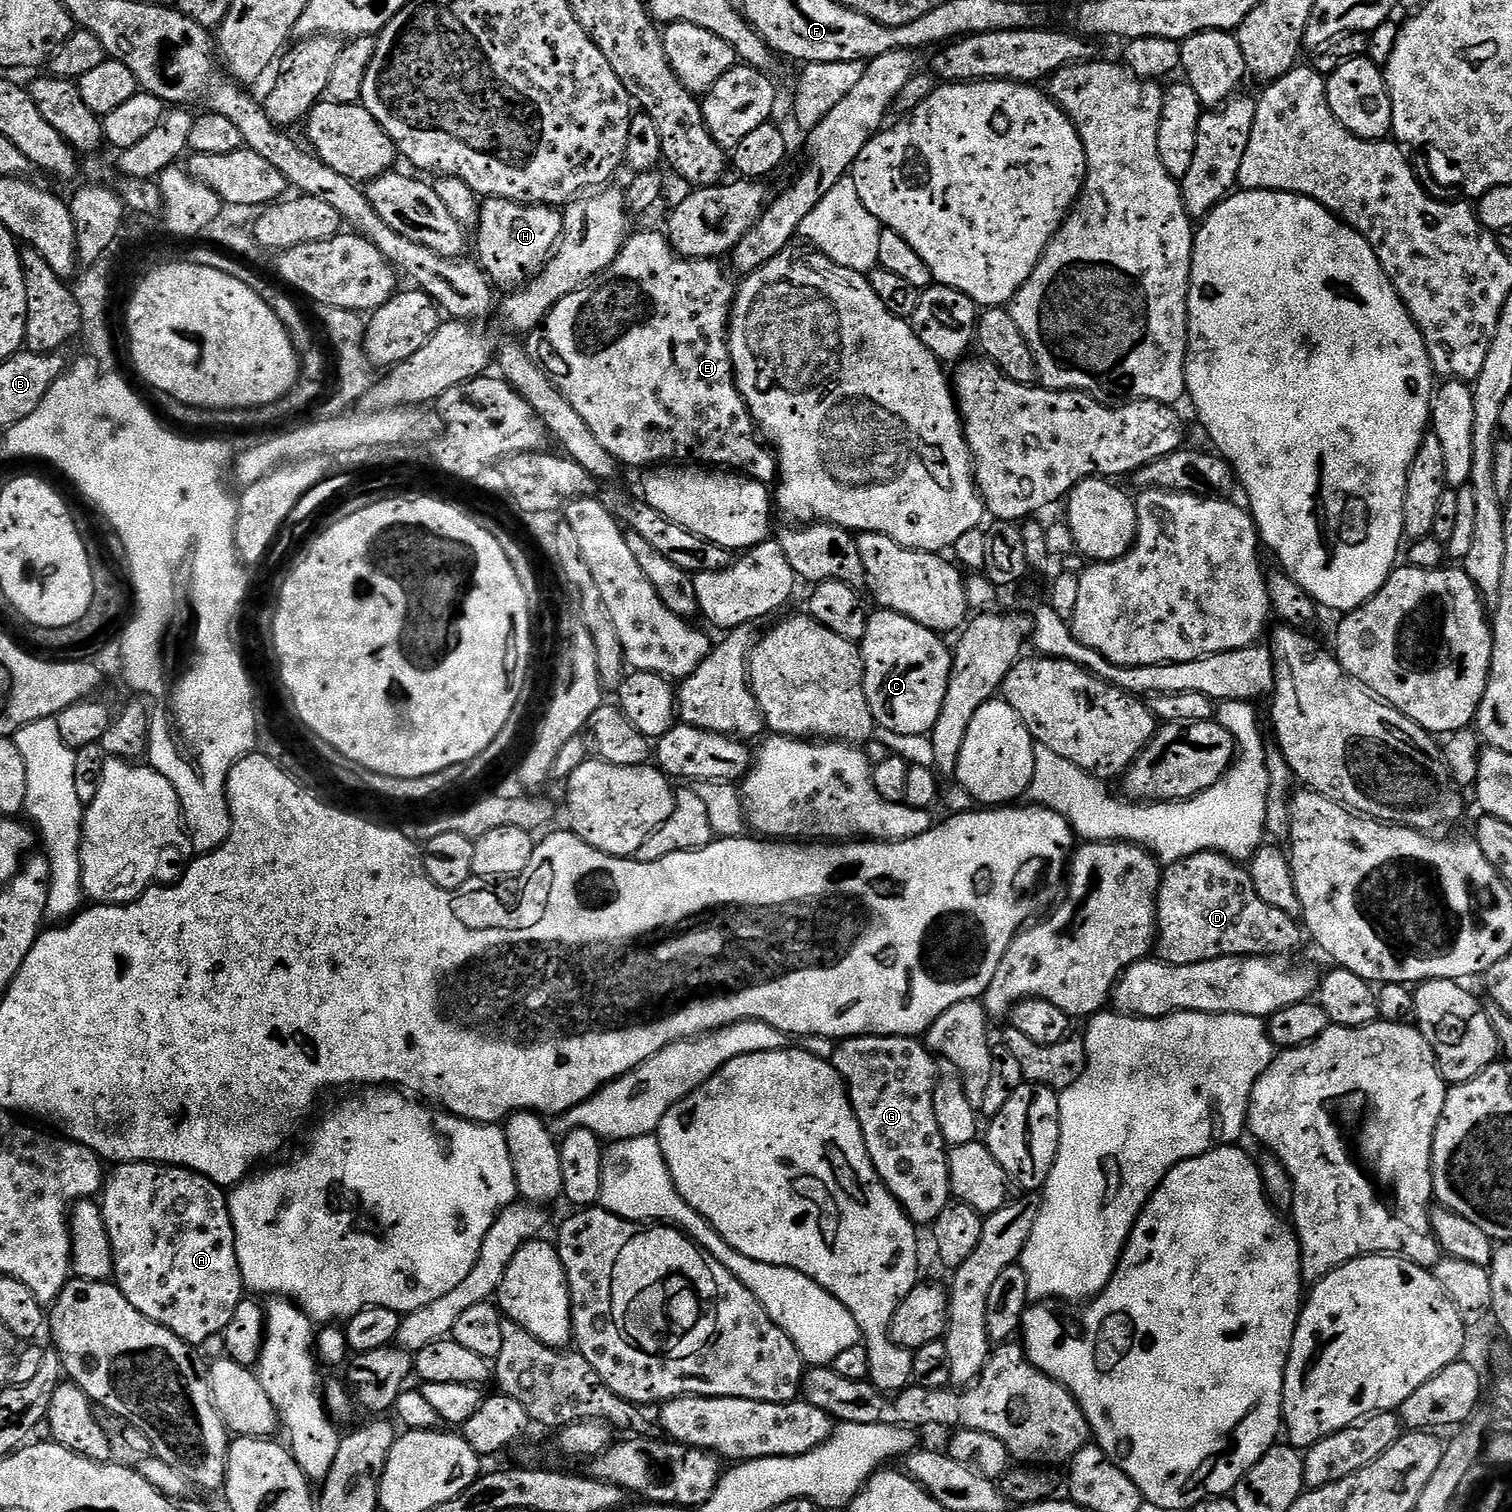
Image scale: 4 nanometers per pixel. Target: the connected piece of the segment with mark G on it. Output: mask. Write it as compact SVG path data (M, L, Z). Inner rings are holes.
M849 1036L847 1040L841 1040L836 1044L836 1053L830 1063L838 1070L838 1074L844 1079L848 1087L848 1097L852 1103L854 1114L858 1118L858 1126L862 1126L862 1138L866 1138L866 1150L870 1154L870 1162L874 1162L874 1170L882 1178L882 1182L890 1190L890 1194L904 1207L904 1213L912 1219L917 1226L930 1226L946 1210L952 1196L950 1186L950 1174L948 1173L948 1153L950 1145L942 1138L942 1130L938 1130L938 1118L934 1118L934 1086L938 1075L938 1060L933 1053L919 1039L910 1036Z

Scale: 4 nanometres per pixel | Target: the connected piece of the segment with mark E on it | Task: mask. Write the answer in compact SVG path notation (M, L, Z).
M663 231L629 235L624 249L603 272L599 282L589 283L577 292L571 292L569 296L562 298L562 302L554 305L543 324L531 333L530 351L536 363L558 386L558 390L562 390L566 402L570 402L570 406L574 406L574 410L582 414L586 426L594 430L594 438L598 438L598 442L602 442L602 446L606 446L606 450L610 450L610 454L614 454L621 465L656 466L661 462L699 462L704 466L739 472L760 484L771 485L778 476L776 453L767 443L762 442L750 410L736 388L736 376L732 373L732 359L728 349L728 320L732 317L732 304L736 301L738 284L724 273L720 264L723 263L719 259L687 260L685 256L680 256L672 249L672 243Z

